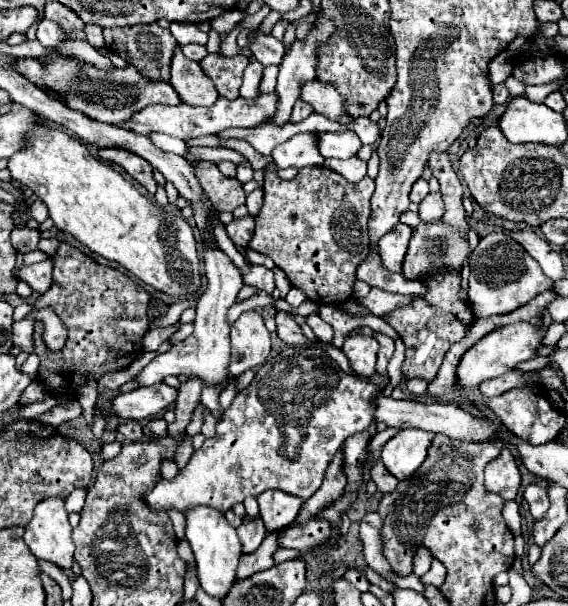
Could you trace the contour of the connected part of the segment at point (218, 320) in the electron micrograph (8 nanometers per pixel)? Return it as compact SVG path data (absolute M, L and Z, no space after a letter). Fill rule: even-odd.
M202 238L202 256L204 256L204 276L206 276L206 282L208 282L208 288L206 292L200 296L198 300L198 306L196 306L196 320L194 320L194 332L184 340L184 342L178 342L176 346L172 346L166 354L160 354L156 356L134 380L140 384L140 386L152 386L156 382L162 382L166 376L180 376L184 374L186 378L200 378L204 382L204 386L218 386L222 382L228 382L230 380L230 374L228 374L228 362L230 362L230 328L226 324L226 312L228 308L234 304L240 288L244 286L244 280L242 280L242 270L222 252L222 248L216 244L216 246L208 246L208 242L204 242Z

